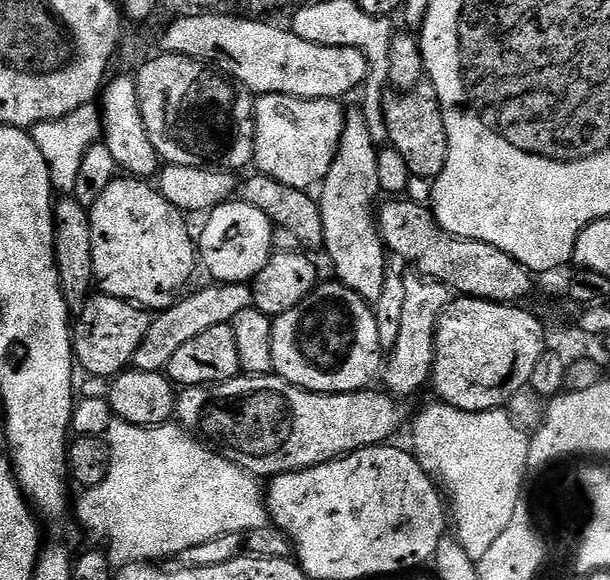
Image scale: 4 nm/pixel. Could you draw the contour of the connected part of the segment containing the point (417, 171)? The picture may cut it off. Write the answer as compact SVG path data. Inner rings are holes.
M424 79L408 93L392 92L392 97L383 105L383 125L387 128L390 148L405 155L405 163L412 177L423 177L434 182L445 171L445 159L449 155L445 119L437 91L430 80Z

